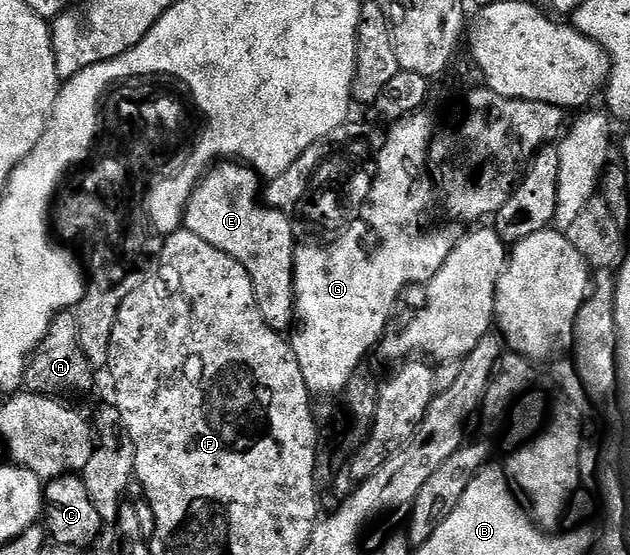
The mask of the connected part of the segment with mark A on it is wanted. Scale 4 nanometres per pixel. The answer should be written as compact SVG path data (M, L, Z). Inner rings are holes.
M72 310L62 311L54 317L43 341L29 357L25 366L26 392L50 397L66 397L77 395L80 391L89 391L93 387L95 368L87 361L87 353L83 353L83 345L79 345L79 325L77 316Z

